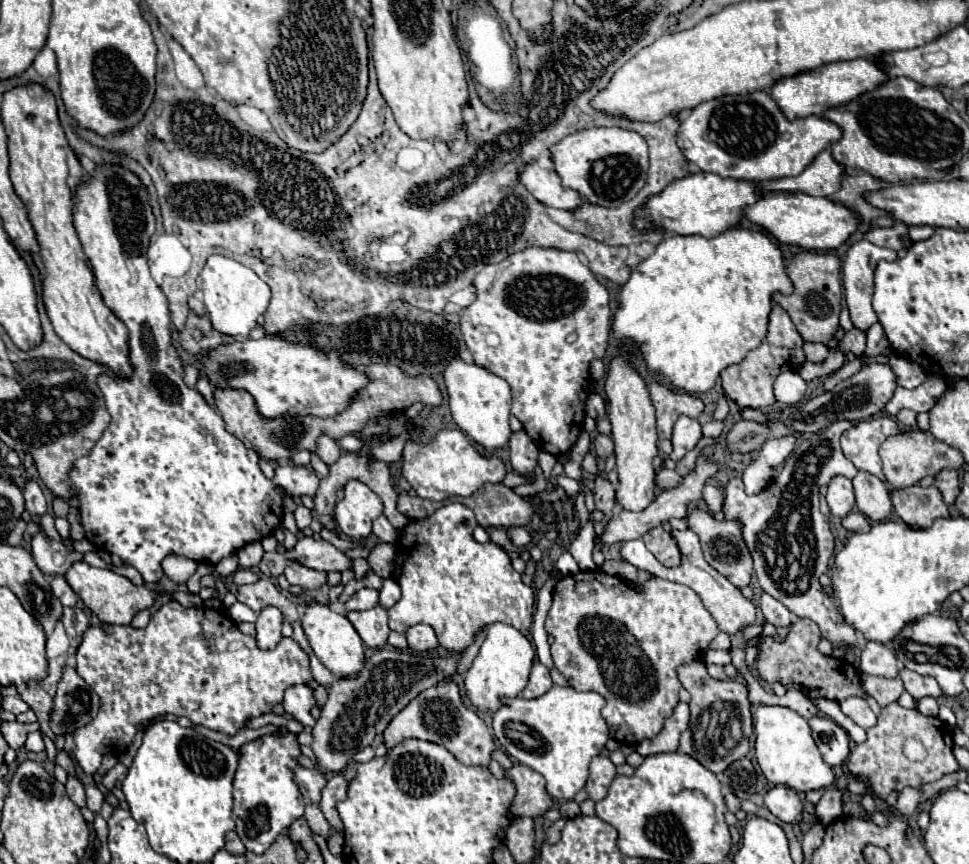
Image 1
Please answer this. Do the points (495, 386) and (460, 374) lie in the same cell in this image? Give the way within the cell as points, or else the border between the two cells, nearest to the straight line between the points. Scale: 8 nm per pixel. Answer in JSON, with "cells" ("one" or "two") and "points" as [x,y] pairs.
{"cells":"one","points":[[477,379]]}

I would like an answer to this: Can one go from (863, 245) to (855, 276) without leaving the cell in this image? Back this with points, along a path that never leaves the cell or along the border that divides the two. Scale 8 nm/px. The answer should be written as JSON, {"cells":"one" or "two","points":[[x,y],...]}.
{"cells":"one","points":[[853,265]]}

